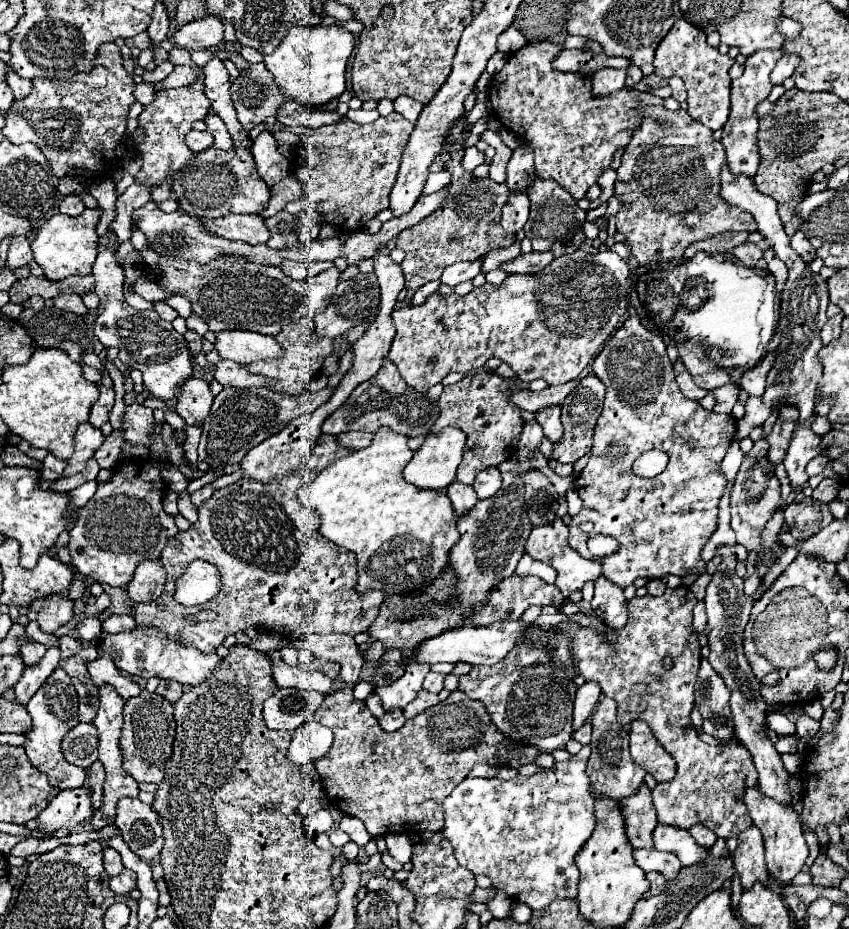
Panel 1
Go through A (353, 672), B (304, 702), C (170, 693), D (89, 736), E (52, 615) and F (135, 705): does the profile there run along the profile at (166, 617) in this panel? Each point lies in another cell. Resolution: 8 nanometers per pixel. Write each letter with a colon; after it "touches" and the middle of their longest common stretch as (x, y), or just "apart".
A: touches (332, 632)
B: apart
C: apart
D: apart
E: apart
F: apart

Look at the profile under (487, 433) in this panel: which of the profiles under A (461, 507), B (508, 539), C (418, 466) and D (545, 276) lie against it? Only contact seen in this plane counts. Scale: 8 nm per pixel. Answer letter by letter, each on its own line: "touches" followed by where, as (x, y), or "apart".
A: touches (463, 483)
B: touches (519, 438)
C: touches (463, 446)
D: touches (473, 371)

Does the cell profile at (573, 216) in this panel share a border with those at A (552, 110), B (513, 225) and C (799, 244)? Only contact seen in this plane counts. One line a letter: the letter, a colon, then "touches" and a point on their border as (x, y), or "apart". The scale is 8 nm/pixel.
A: touches (559, 185)
B: touches (529, 209)
C: apart

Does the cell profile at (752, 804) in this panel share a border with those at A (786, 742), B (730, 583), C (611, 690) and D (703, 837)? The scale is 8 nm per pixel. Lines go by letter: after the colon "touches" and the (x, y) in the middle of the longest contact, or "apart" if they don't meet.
A: apart
B: touches (771, 797)
C: touches (745, 803)
D: apart

